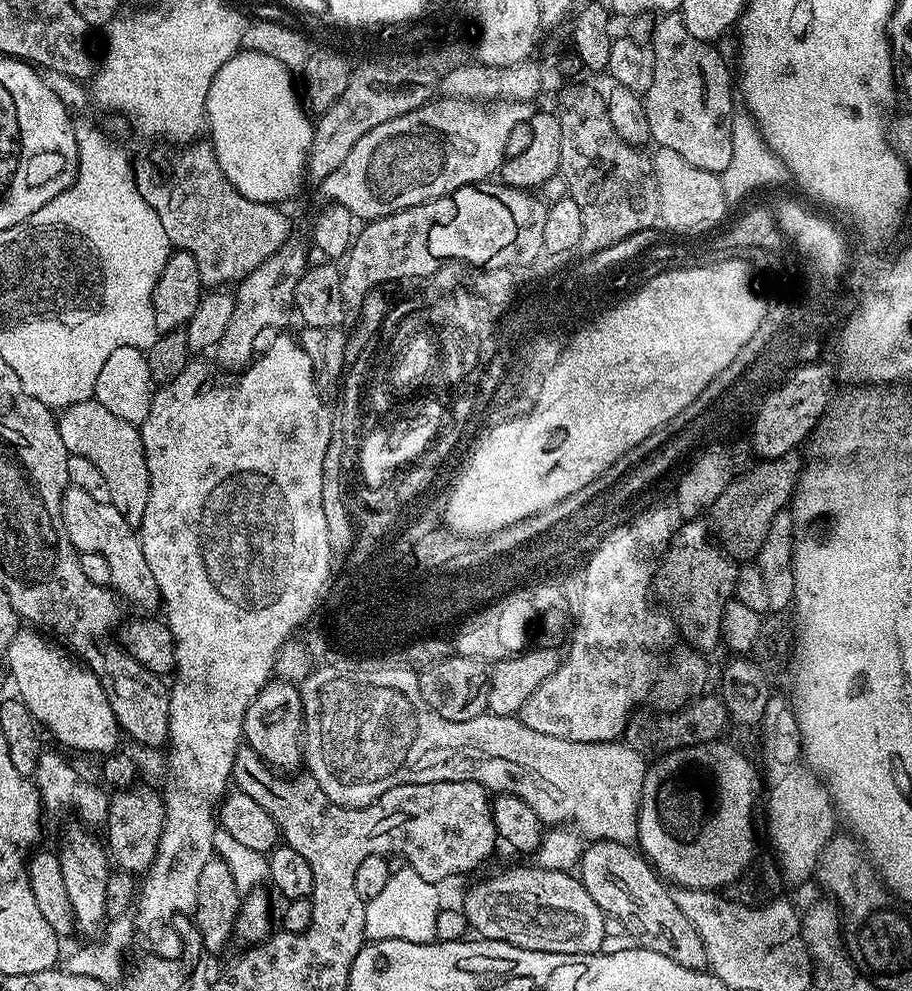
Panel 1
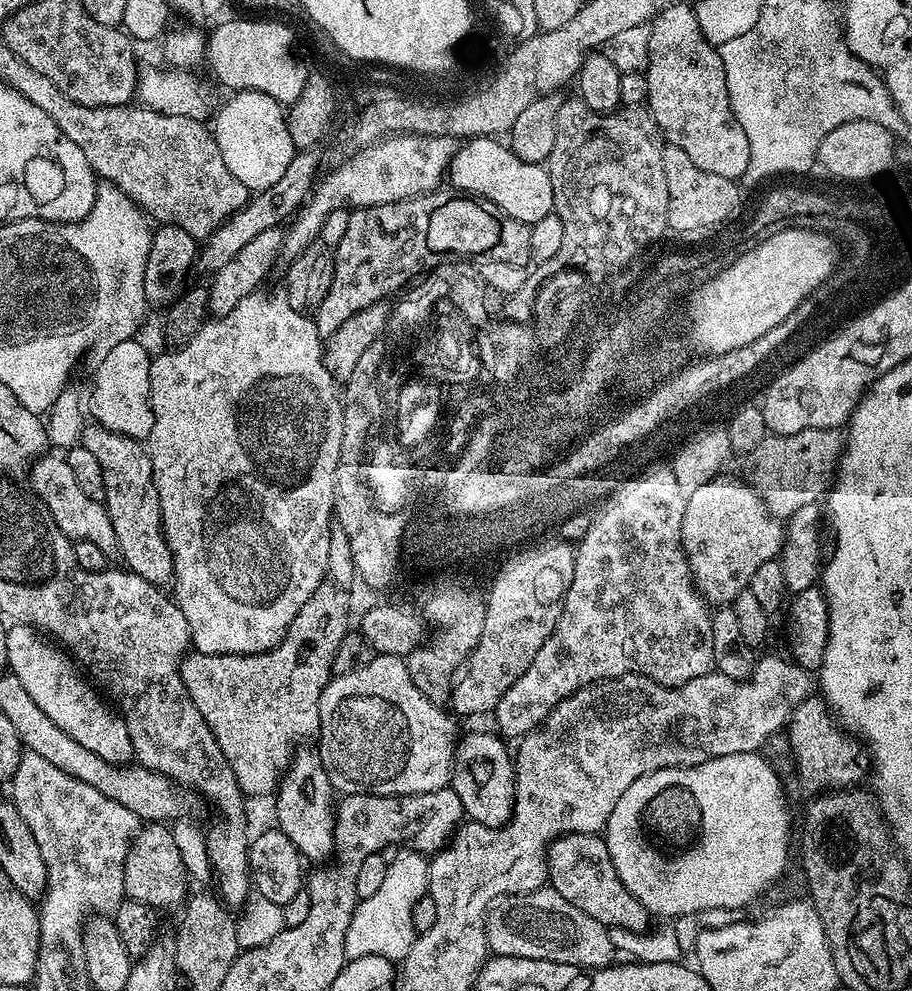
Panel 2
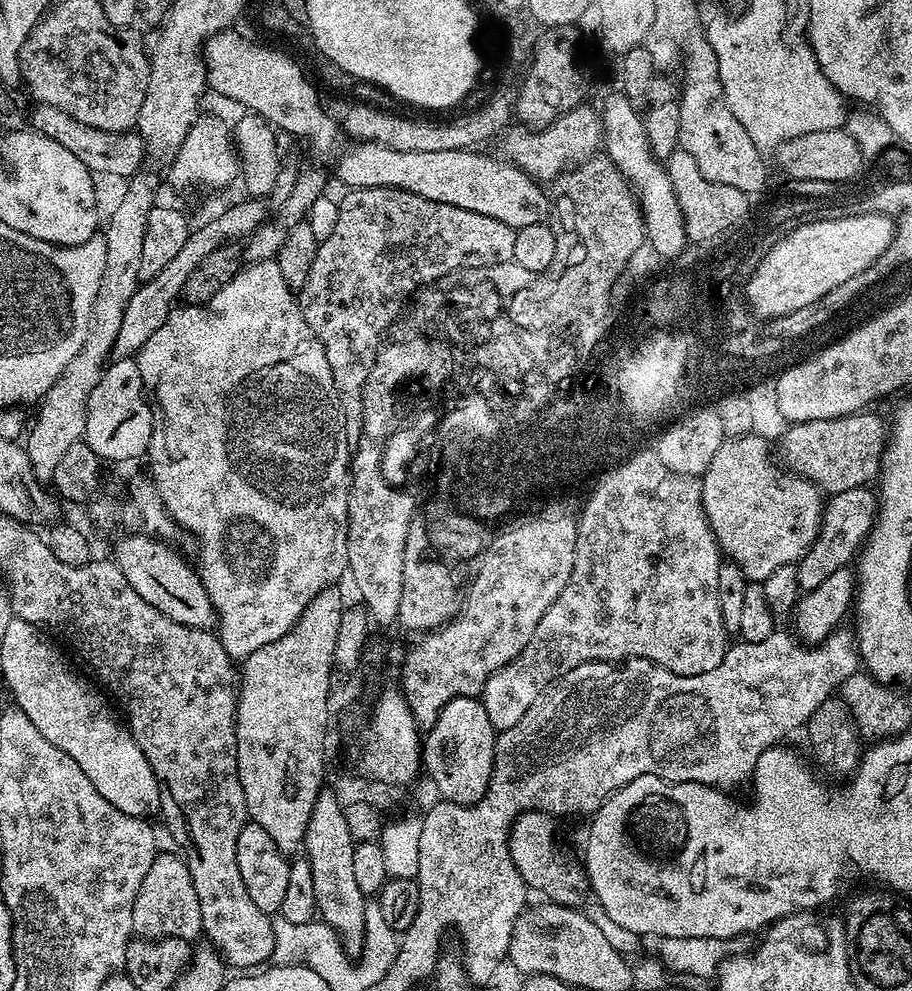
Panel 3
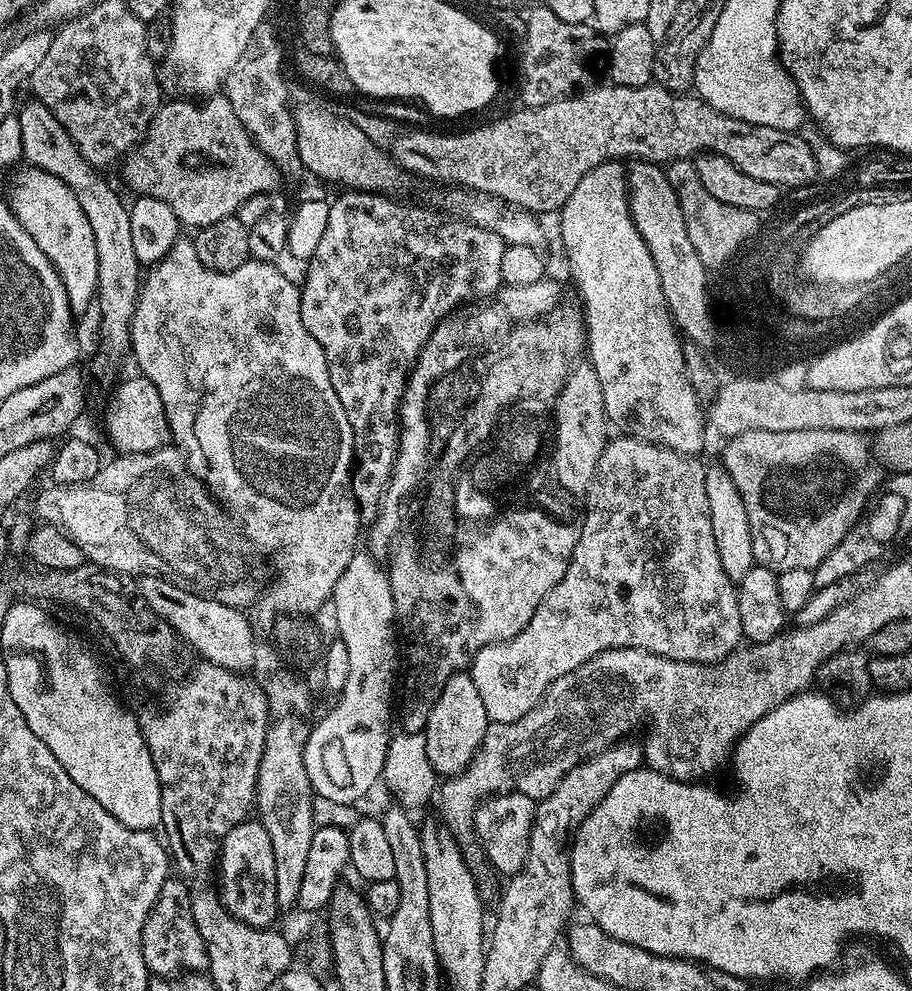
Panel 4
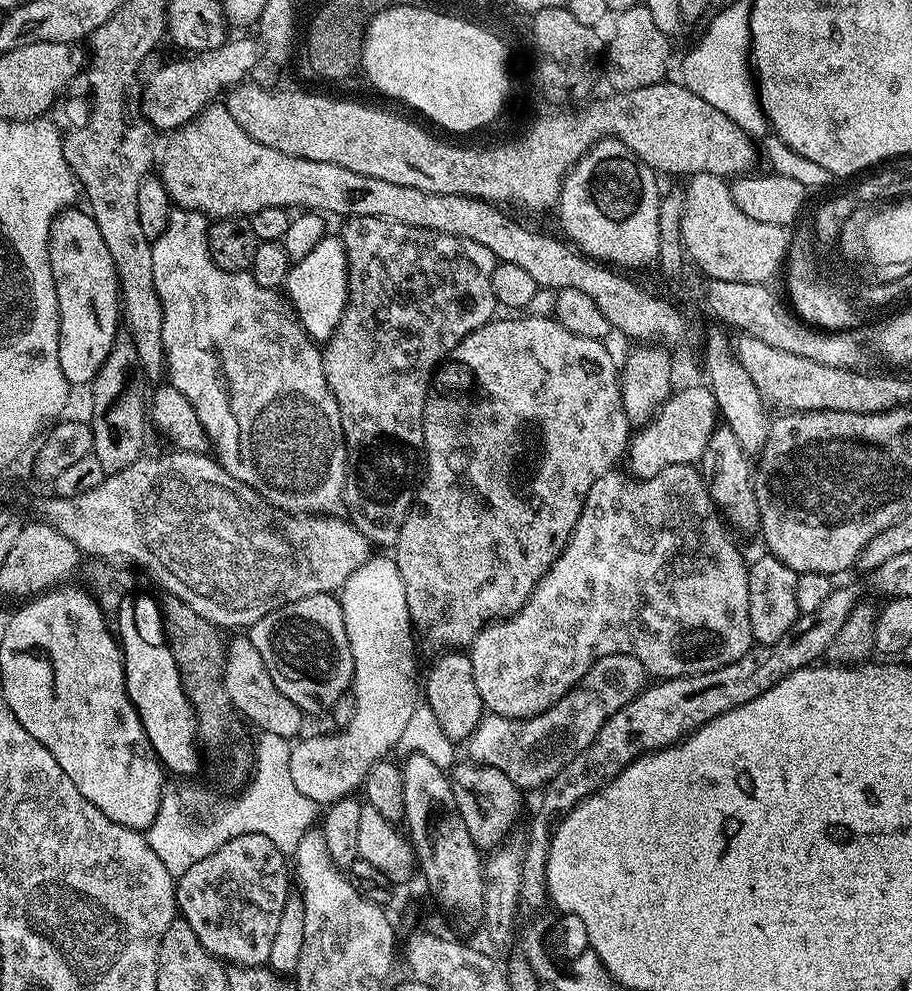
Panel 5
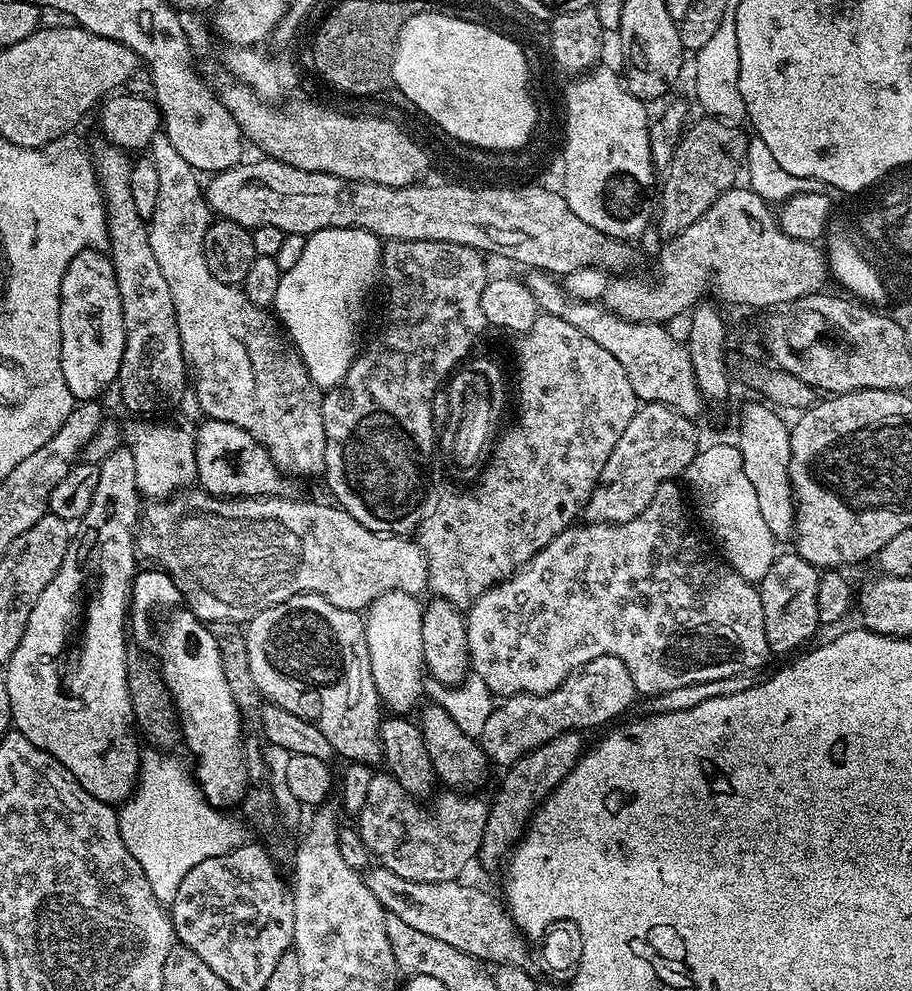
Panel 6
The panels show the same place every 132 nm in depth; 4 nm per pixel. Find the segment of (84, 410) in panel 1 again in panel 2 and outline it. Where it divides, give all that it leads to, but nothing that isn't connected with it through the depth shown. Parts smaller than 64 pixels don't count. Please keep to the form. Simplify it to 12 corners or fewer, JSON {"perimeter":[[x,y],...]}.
{"perimeter":[[95,422],[79,443],[98,458],[118,556],[171,585],[147,447]]}

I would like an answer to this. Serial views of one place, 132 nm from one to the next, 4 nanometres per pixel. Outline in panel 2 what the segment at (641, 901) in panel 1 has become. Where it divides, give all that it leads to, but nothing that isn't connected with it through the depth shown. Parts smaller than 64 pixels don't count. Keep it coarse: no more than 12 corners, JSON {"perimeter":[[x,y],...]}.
{"perimeter":[[603,835],[548,846],[548,884],[608,928],[649,931]]}

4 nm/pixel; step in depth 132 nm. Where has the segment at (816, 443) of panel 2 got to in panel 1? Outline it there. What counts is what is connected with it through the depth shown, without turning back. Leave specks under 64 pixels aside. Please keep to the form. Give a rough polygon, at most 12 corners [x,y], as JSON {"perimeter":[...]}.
{"perimeter":[[760,460],[710,509],[723,551],[755,561],[802,460]]}

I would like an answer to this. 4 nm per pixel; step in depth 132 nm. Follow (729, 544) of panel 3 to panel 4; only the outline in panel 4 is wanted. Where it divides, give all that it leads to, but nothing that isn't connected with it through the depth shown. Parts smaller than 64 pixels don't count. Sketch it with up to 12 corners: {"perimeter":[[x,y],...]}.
{"perimeter":[[746,430],[755,563],[814,570],[882,484],[859,432]]}

